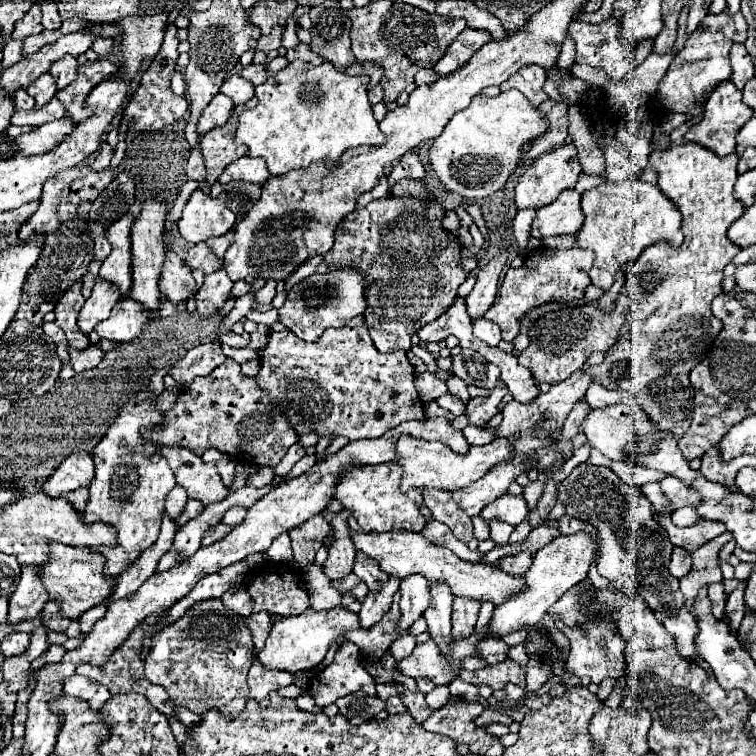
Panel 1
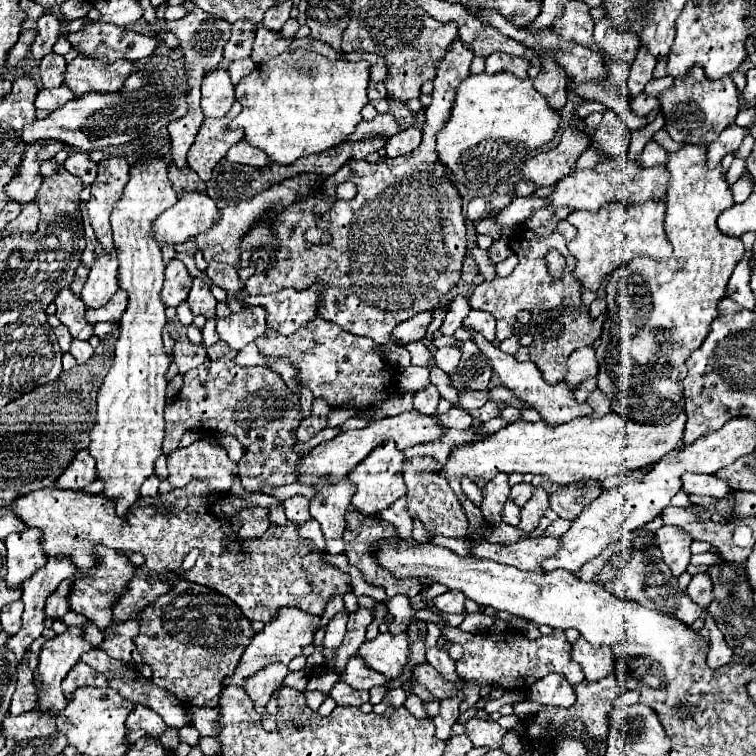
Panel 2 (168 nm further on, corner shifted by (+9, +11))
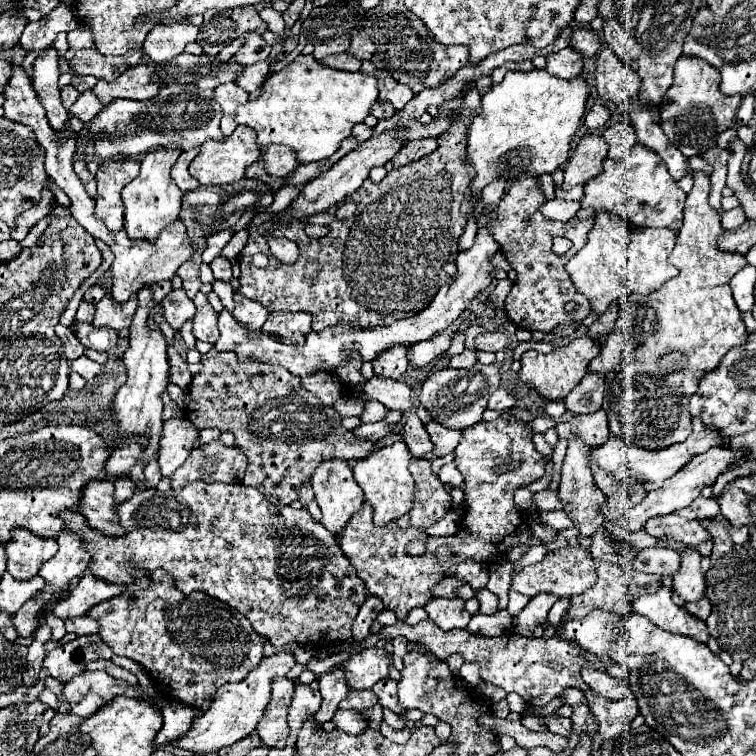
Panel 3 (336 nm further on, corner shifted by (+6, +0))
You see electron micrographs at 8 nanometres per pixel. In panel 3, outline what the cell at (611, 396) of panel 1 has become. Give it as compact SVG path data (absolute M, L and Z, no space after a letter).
M599 409L595 413L587 413L587 415L573 415L569 421L561 421L555 427L559 439L573 439L579 437L583 439L587 445L599 445L605 443L611 435L609 431L609 423L605 417L605 411Z

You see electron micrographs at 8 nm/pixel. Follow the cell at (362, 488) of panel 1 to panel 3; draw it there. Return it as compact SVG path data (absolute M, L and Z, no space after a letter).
M403 441L393 443L385 449L379 449L375 453L371 453L367 459L361 459L355 463L353 467L353 477L357 481L357 485L363 489L365 493L365 503L369 503L373 507L373 523L375 525L383 525L389 521L399 519L401 515L409 513L411 509L411 495L413 495L413 479L409 473L409 449Z

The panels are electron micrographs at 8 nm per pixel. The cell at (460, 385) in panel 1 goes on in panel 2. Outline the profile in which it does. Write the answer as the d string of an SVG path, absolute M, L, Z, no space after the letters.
M444 346L444 348L438 348L436 354L434 354L434 362L438 368L442 368L444 372L454 372L456 366L458 366L458 360L462 356L462 348L460 346Z

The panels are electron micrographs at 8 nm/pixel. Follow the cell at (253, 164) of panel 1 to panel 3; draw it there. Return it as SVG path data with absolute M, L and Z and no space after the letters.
M269 145L261 151L261 159L265 163L265 171L271 177L283 177L289 175L299 163L295 163L295 153L289 151L289 147L283 145Z

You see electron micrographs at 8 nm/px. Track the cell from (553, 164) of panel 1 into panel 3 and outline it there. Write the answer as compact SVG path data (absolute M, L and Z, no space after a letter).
M585 135L577 147L573 149L567 167L565 167L565 177L561 183L561 189L571 189L575 185L587 183L595 175L603 171L601 163L607 155L607 143L597 137L597 135Z

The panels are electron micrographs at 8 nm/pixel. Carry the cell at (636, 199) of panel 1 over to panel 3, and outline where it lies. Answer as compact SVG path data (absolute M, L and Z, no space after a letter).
M597 213L593 229L589 231L587 245L575 253L569 263L565 265L567 273L571 275L577 291L587 295L595 313L603 315L611 301L627 293L651 293L657 291L667 279L677 277L677 269L669 265L667 257L675 245L675 231L663 229L639 229L639 247L631 245L631 231L619 221L613 221L609 213Z

